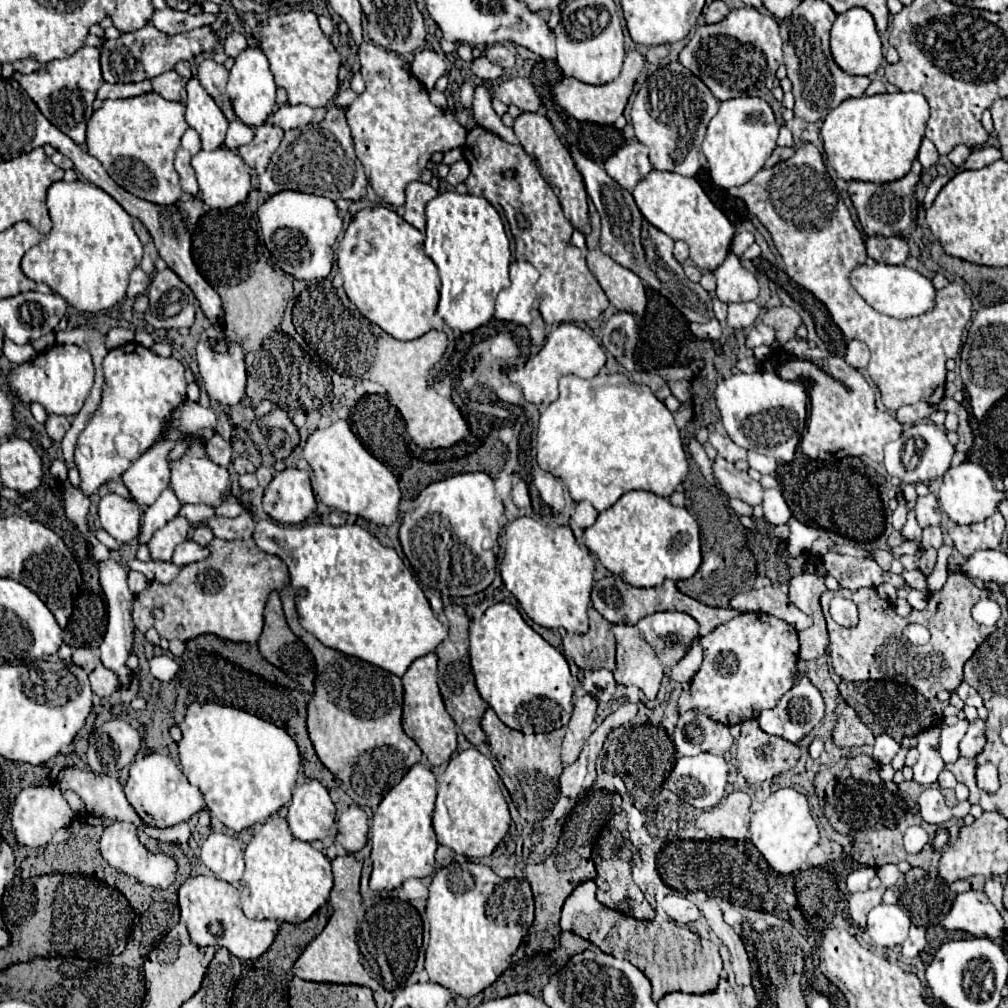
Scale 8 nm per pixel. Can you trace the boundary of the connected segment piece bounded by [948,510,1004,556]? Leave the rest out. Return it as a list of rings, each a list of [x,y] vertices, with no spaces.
[[[996,510],[990,518],[986,518],[982,522],[968,524],[968,526],[954,524],[948,530],[950,538],[954,540],[954,548],[962,556],[970,556],[976,550],[998,548],[1002,532],[1004,532],[1004,516],[1000,514],[1000,510]]]

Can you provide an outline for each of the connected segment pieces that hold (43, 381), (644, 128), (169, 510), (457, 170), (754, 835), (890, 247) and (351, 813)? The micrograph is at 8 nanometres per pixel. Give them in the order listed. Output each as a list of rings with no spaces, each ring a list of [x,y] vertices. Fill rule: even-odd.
[[[54,344],[52,348],[40,352],[34,360],[20,364],[12,370],[8,378],[12,390],[24,404],[40,402],[48,414],[74,416],[84,406],[90,390],[94,386],[94,366],[92,356],[84,348]]]
[[[670,62],[648,76],[632,104],[632,124],[636,138],[650,146],[650,162],[656,170],[668,170],[682,176],[696,176],[706,164],[702,154],[702,140],[708,122],[718,112],[720,102],[712,96],[708,86],[694,76],[680,62]]]
[[[166,488],[160,498],[146,508],[144,512],[144,524],[140,528],[140,534],[138,534],[138,546],[140,544],[148,544],[150,538],[154,536],[156,530],[164,528],[176,514],[178,514],[178,508],[180,504],[176,502],[176,494],[172,488]]]
[[[456,162],[454,166],[450,166],[450,174],[448,174],[448,184],[452,186],[458,186],[460,182],[466,180],[466,176],[470,174],[470,166],[466,162]]]
[[[782,788],[782,790],[772,792],[766,798],[764,808],[752,812],[750,834],[751,842],[754,842],[754,846],[766,858],[766,862],[772,866],[772,870],[780,876],[788,876],[788,874],[798,872],[804,866],[808,852],[820,840],[818,824],[810,814],[806,796],[792,790],[792,788]]]
[[[870,236],[866,240],[866,250],[868,250],[870,258],[874,258],[876,262],[882,262],[882,264],[900,266],[908,258],[908,242],[900,236],[890,236],[890,238]]]
[[[358,806],[348,808],[342,812],[338,820],[338,836],[336,842],[344,846],[346,852],[358,852],[366,846],[366,836],[368,836],[368,818],[366,812]]]

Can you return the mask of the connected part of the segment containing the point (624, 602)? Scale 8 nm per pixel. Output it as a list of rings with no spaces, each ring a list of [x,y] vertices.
[[[606,576],[598,582],[594,582],[592,588],[592,604],[594,608],[610,622],[610,624],[636,624],[638,620],[642,620],[644,616],[650,616],[654,612],[666,612],[666,610],[678,610],[678,612],[686,612],[690,616],[694,616],[700,624],[700,636],[710,634],[714,628],[718,628],[720,624],[728,622],[730,618],[734,618],[738,614],[738,610],[726,610],[726,608],[710,608],[704,606],[700,602],[696,602],[694,598],[688,598],[686,594],[682,594],[674,582],[666,582],[658,588],[634,588],[626,582],[622,582],[620,576]]]

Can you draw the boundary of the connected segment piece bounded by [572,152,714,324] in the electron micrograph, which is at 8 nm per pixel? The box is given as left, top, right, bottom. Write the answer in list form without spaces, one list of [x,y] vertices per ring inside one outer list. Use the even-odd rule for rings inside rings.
[[[572,152],[572,158],[574,158],[578,170],[582,172],[586,192],[592,198],[592,202],[602,218],[602,236],[600,236],[602,252],[608,254],[618,264],[622,264],[624,268],[638,272],[642,282],[646,282],[650,288],[654,288],[662,296],[666,296],[688,318],[688,322],[698,322],[698,324],[710,322],[714,318],[710,294],[700,284],[694,284],[686,278],[682,266],[672,256],[674,240],[646,222],[646,218],[640,214],[632,194],[628,190],[624,190],[620,184],[616,184],[600,164],[584,158],[578,152]]]

